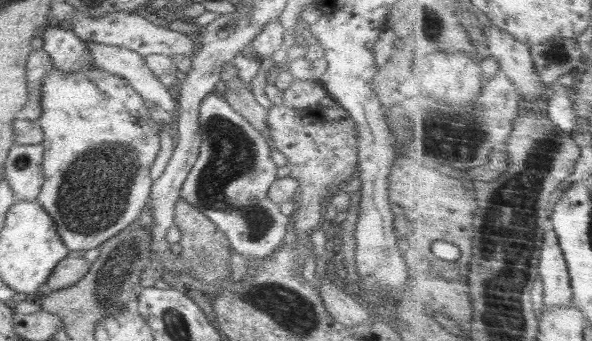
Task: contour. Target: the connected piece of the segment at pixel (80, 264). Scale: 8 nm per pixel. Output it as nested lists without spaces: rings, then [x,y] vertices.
[[[65,257],[57,263],[45,282],[46,291],[66,290],[87,274],[91,263],[83,257]]]

